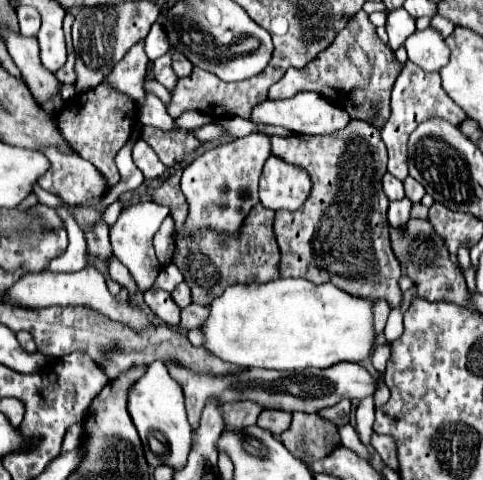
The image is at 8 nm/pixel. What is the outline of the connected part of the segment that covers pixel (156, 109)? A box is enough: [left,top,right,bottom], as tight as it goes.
[140,93,176,129]

